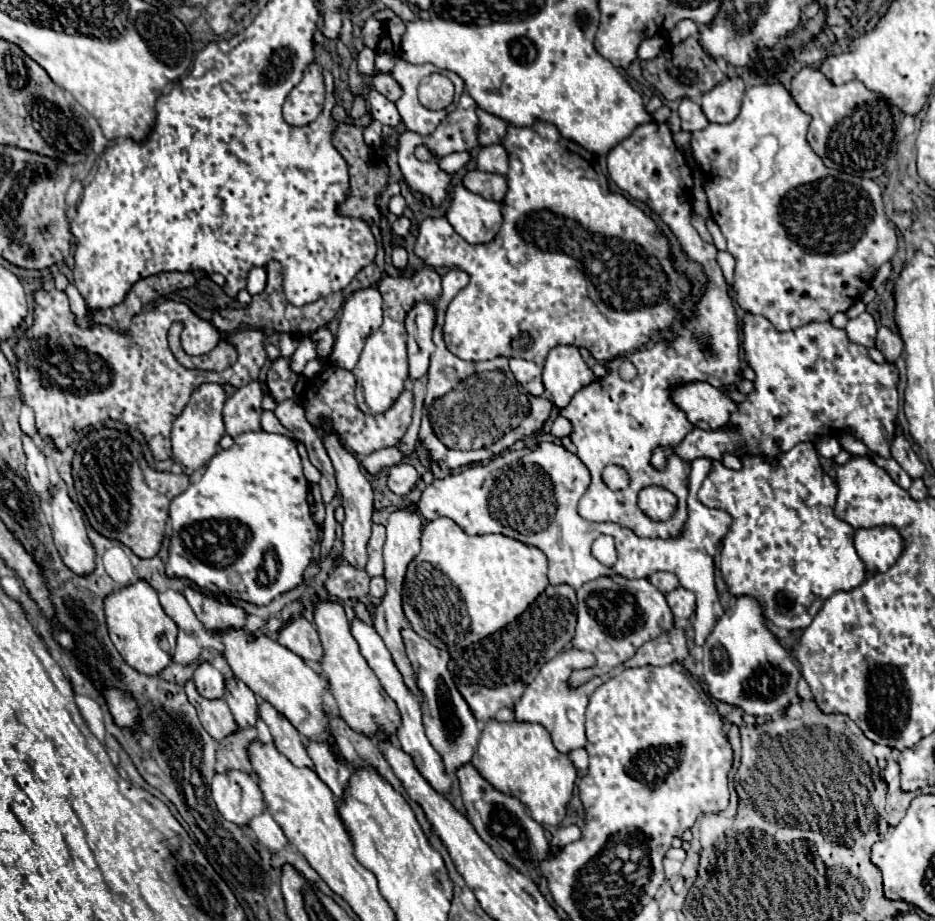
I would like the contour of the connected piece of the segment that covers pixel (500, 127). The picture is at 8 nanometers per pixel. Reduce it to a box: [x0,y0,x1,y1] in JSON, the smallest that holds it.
[478,109,508,145]

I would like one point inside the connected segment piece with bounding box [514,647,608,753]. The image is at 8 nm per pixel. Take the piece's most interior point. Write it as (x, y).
(550, 700)

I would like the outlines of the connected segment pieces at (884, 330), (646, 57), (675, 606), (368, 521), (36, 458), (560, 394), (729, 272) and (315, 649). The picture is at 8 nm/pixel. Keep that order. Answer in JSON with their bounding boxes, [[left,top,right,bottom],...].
[[876,327,904,363],[638,37,666,61],[668,587,696,619],[324,433,374,569],[24,435,50,503],[542,345,596,407],[718,251,736,297],[278,617,322,661]]

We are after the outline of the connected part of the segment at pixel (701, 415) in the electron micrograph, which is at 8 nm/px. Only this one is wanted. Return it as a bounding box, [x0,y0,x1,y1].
[672,383,738,429]

